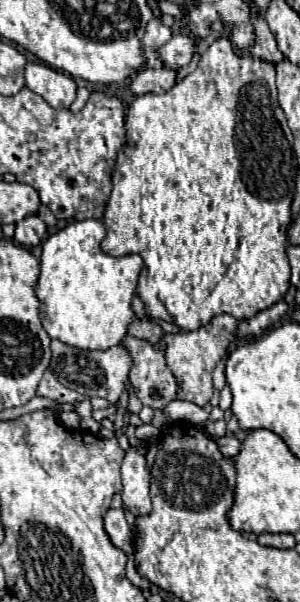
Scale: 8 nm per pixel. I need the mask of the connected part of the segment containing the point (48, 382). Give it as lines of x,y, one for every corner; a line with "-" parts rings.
45,371
41,383
39,383
39,389
37,389
37,395
41,397
49,397
49,399
55,399
57,403
79,403
83,399
87,399
85,395
77,393
77,391
71,391
67,389
65,385
61,385
57,381
57,377
49,371

